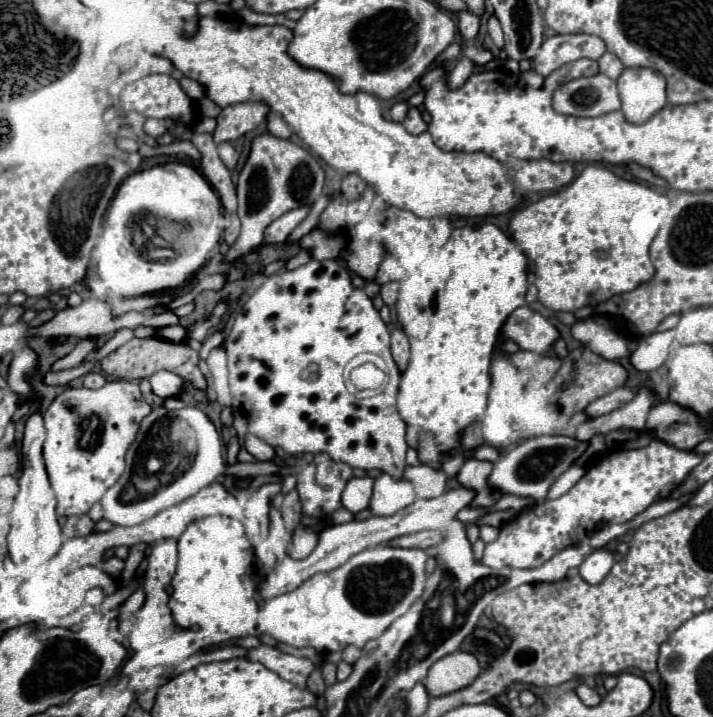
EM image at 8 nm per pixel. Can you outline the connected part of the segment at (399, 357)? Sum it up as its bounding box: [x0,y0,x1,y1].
[390,330,410,370]

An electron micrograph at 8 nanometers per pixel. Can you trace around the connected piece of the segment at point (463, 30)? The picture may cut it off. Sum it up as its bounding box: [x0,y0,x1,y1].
[458,12,480,42]

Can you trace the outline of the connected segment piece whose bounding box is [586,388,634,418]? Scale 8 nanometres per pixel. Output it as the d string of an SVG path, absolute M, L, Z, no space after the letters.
M616 388L614 392L610 392L610 394L606 394L606 396L598 398L598 400L594 400L594 402L586 408L586 414L588 414L590 418L604 416L604 414L616 410L618 406L630 402L632 398L634 398L634 394L632 394L630 388Z

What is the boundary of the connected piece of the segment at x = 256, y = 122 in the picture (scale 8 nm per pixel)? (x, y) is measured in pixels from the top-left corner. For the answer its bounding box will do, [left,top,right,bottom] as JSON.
[214,102,270,142]

